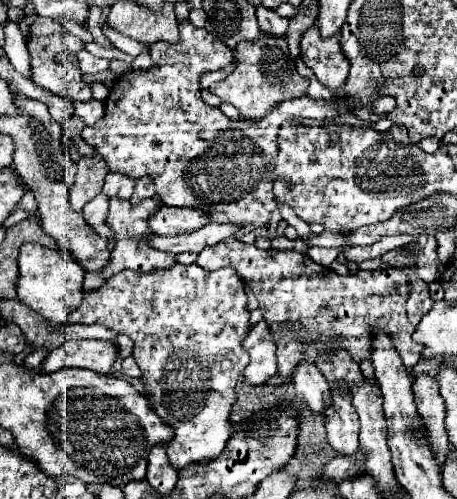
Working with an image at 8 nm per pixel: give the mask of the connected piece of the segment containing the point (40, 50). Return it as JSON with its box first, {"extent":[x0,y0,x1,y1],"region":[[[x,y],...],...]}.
{"extent":[27,33,93,101],"region":[[[71,33],[49,35],[49,37],[29,39],[29,41],[27,41],[27,47],[29,47],[29,55],[31,55],[31,73],[33,73],[31,79],[33,79],[39,87],[43,87],[43,89],[47,89],[47,91],[51,91],[51,93],[57,93],[57,95],[61,95],[61,97],[67,97],[67,99],[71,99],[71,101],[91,101],[91,99],[93,99],[89,85],[81,79],[79,67],[73,65],[73,63],[69,63],[69,61],[65,61],[65,63],[57,63],[57,61],[55,61],[55,55],[61,53],[61,51],[75,55],[79,49],[83,49],[83,41],[81,41],[81,39],[73,37]]]}

